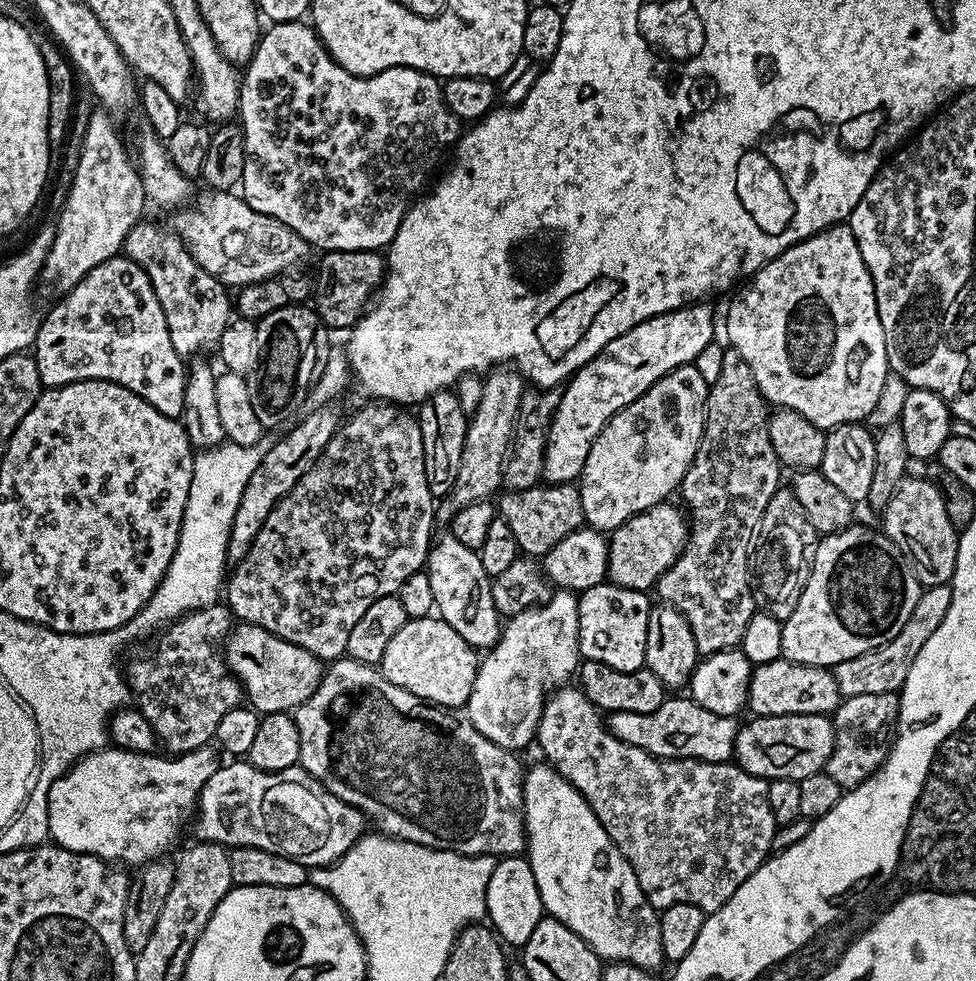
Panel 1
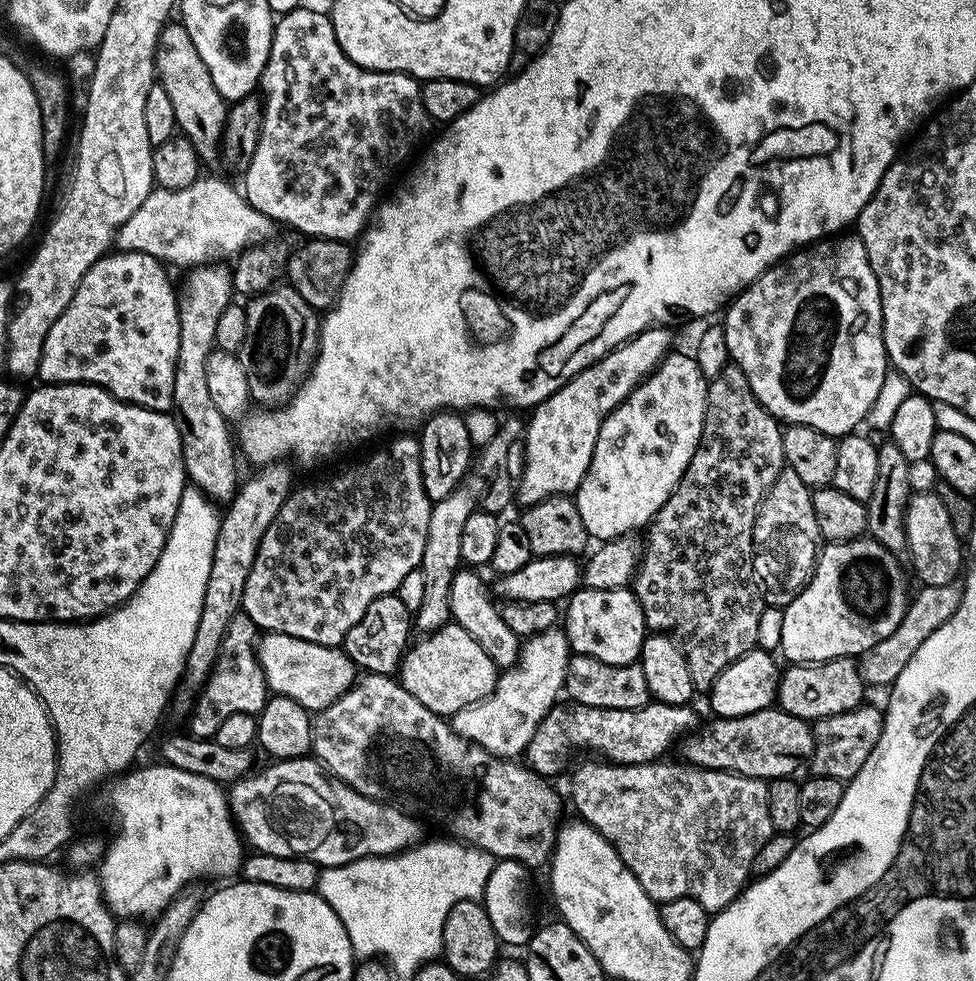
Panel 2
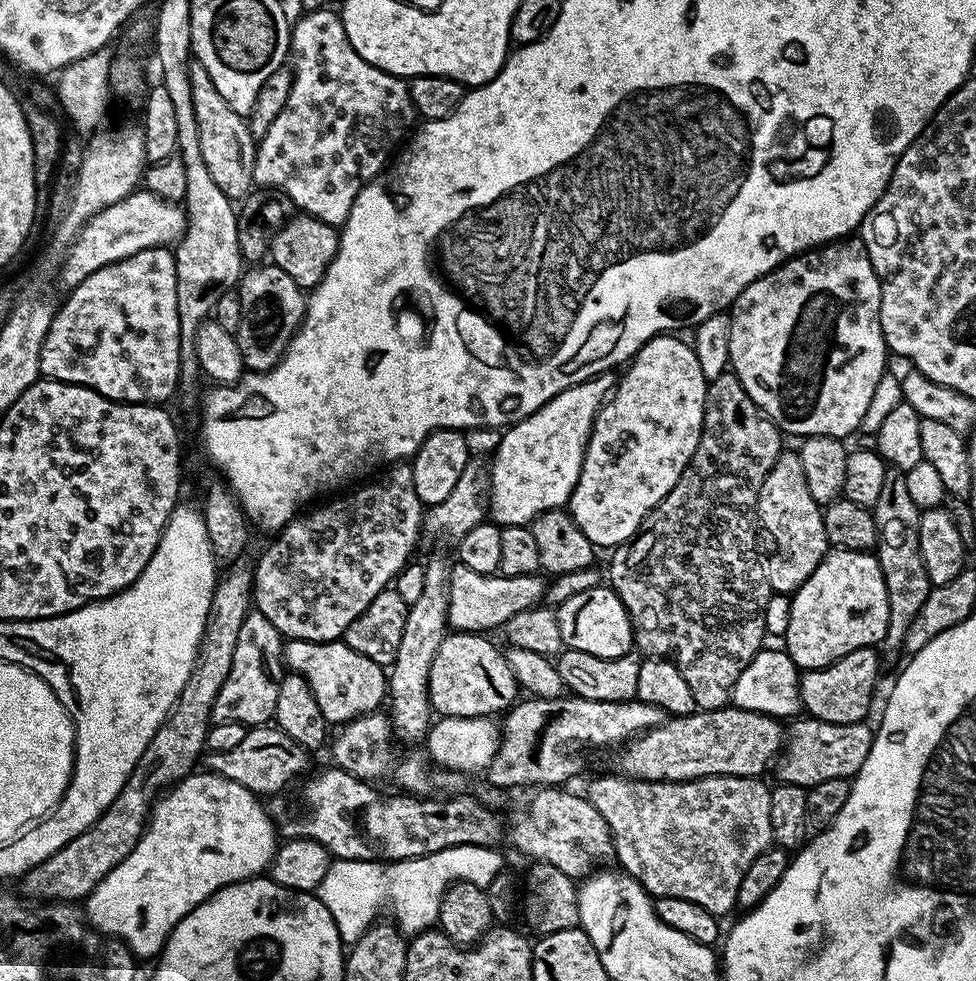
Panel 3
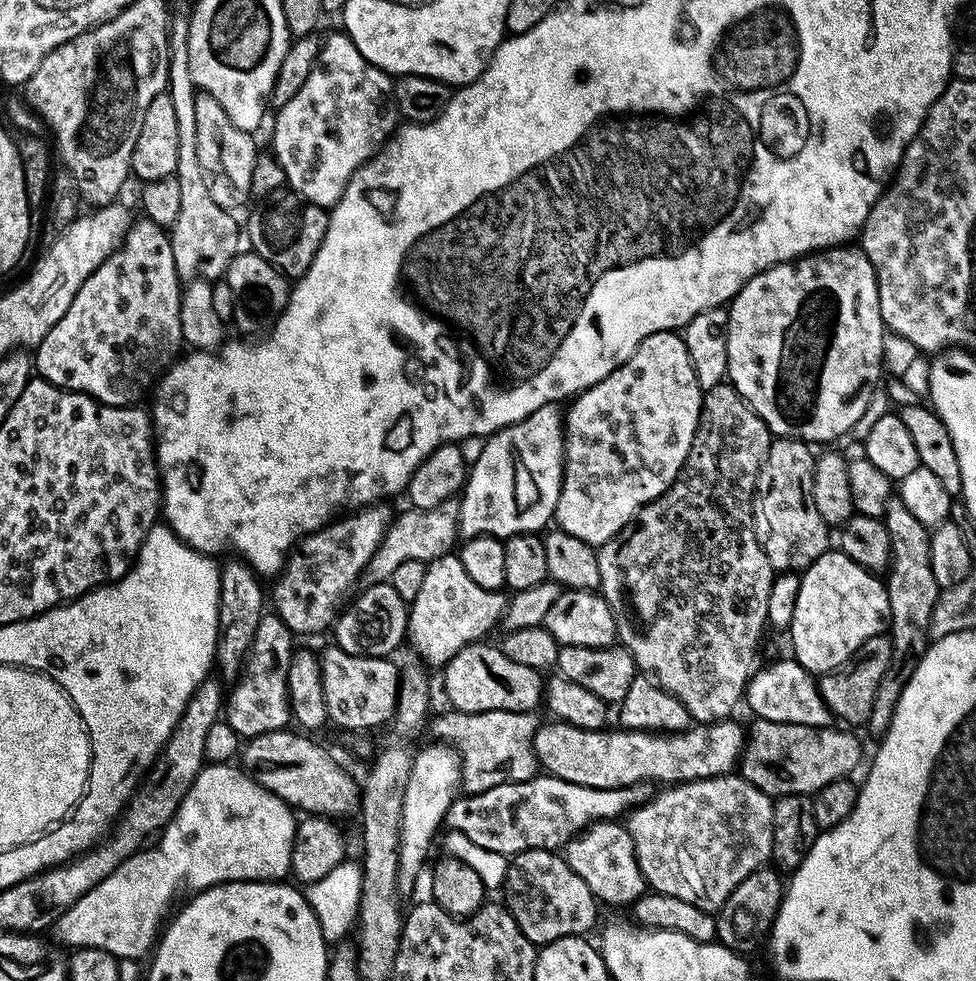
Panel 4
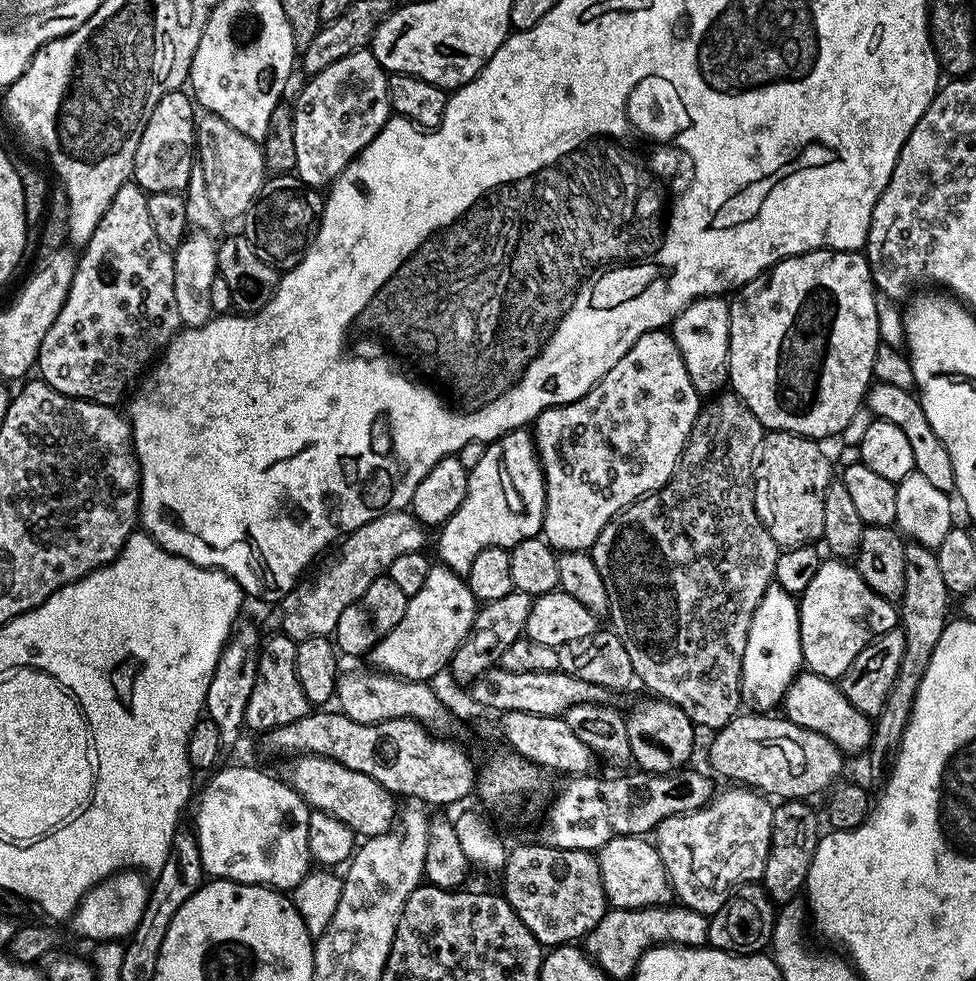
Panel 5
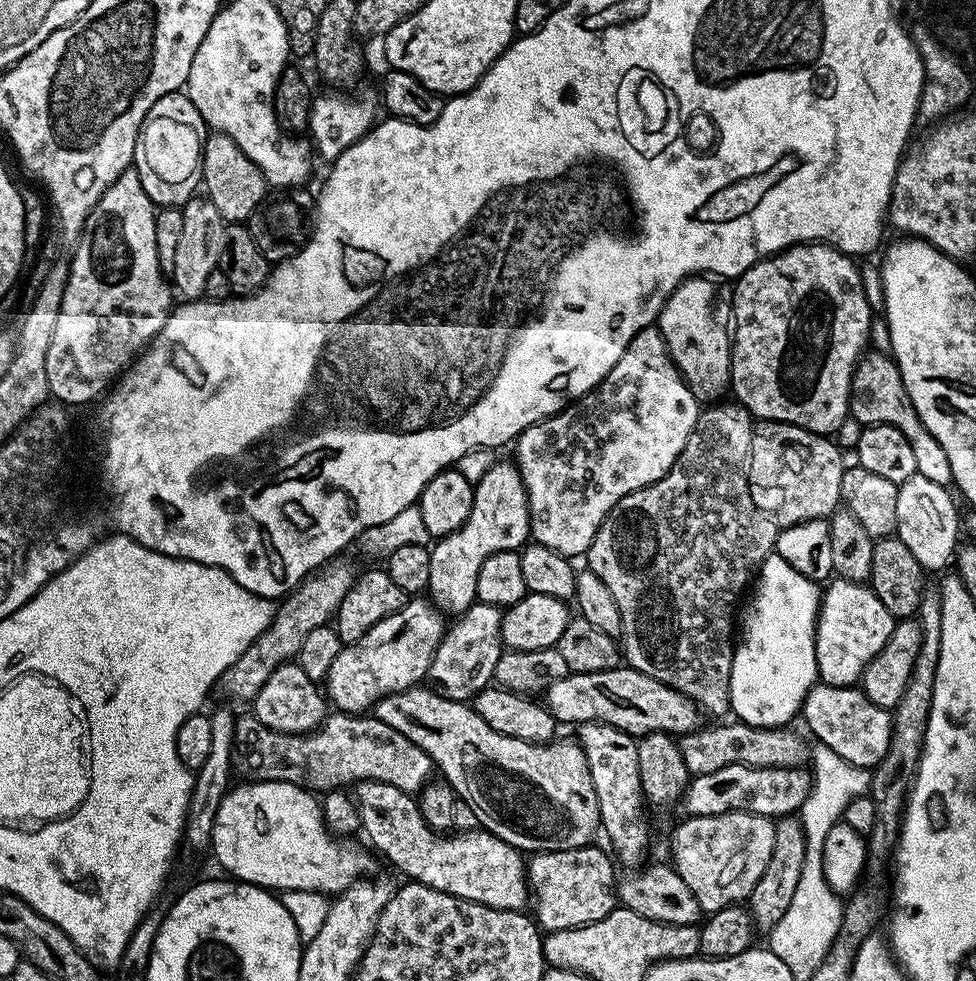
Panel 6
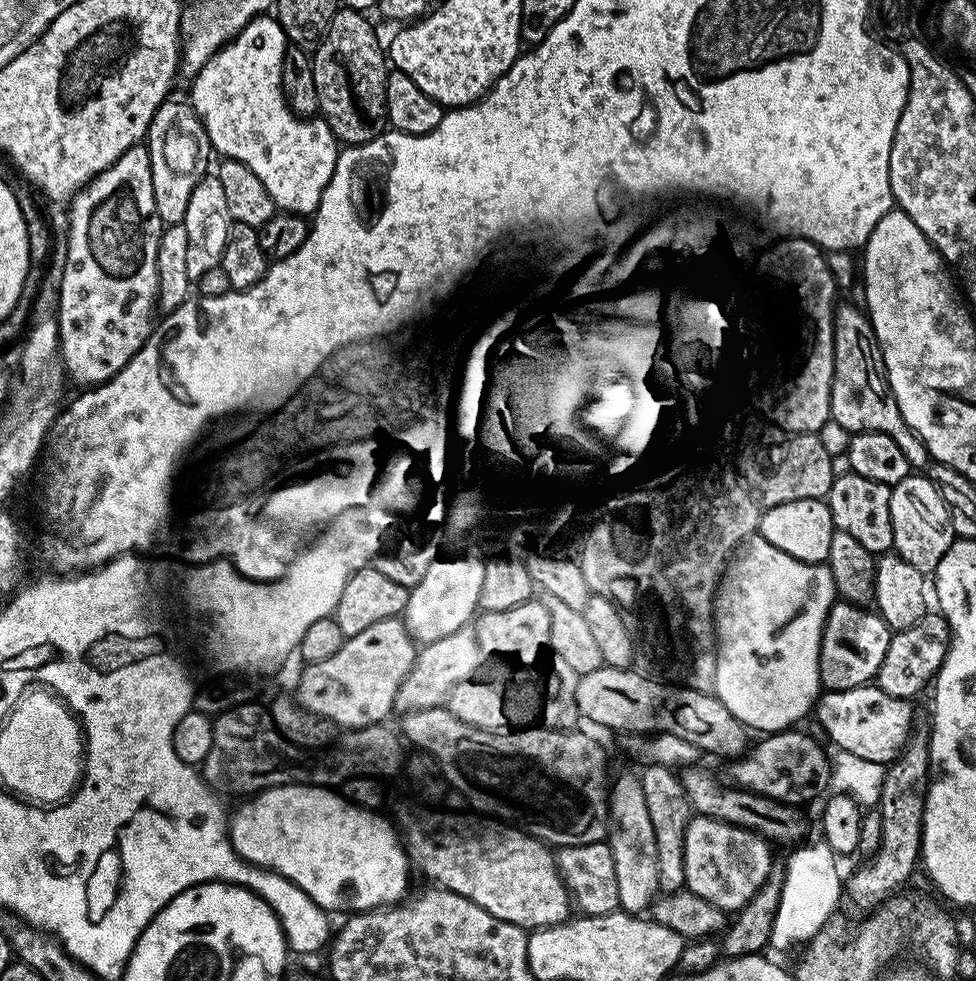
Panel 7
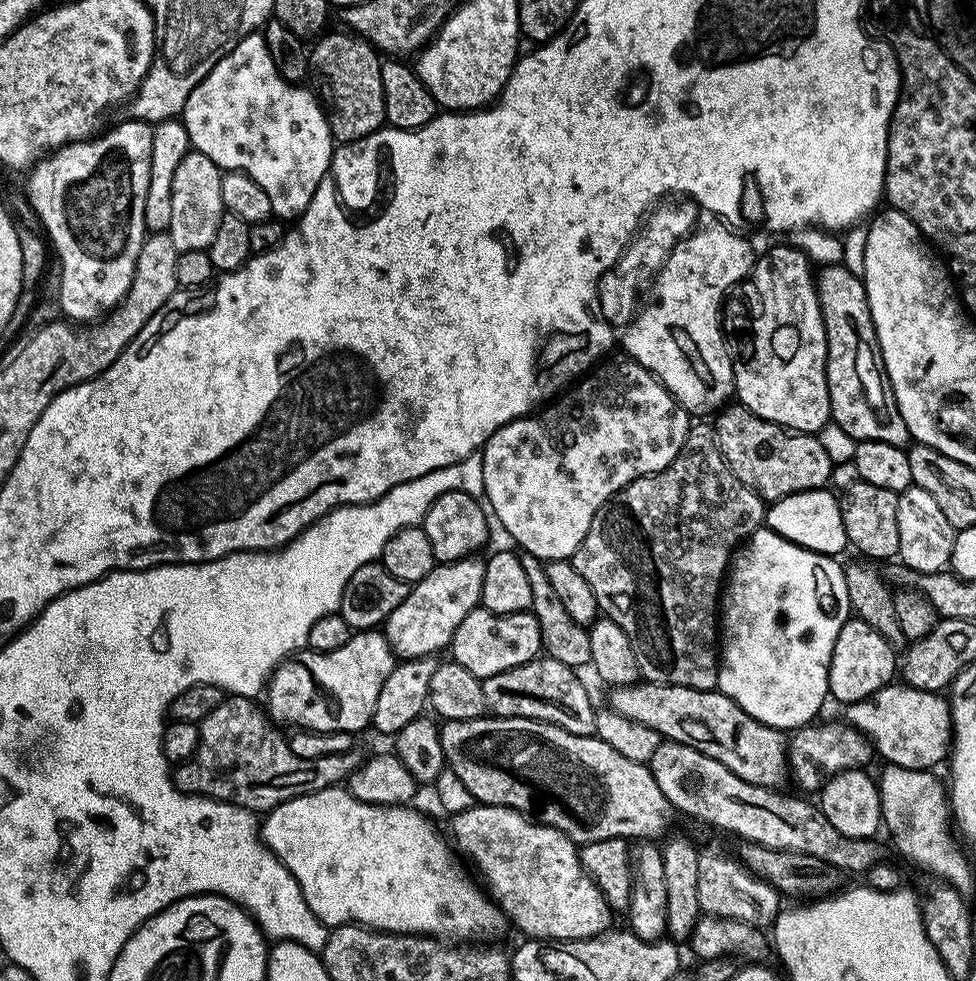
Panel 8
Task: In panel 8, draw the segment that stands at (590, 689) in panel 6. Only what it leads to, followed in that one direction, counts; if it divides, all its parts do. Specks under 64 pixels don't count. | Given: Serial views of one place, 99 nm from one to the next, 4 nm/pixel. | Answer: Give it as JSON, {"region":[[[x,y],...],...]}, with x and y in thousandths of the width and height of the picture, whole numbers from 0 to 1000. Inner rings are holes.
{"region":[[[653,695],[651,697],[636,697],[626,702],[627,714],[625,720],[639,728],[641,732],[658,736],[658,740],[666,740],[666,744],[674,744],[678,752],[693,754],[697,758],[707,760],[723,773],[732,773],[732,777],[740,777],[756,793],[769,799],[779,799],[782,803],[798,804],[802,795],[808,794],[807,760],[805,750],[800,743],[790,742],[764,728],[764,724],[757,722],[746,709],[741,709],[736,703],[720,705],[714,701],[691,699],[690,697],[669,697],[667,695]]]}

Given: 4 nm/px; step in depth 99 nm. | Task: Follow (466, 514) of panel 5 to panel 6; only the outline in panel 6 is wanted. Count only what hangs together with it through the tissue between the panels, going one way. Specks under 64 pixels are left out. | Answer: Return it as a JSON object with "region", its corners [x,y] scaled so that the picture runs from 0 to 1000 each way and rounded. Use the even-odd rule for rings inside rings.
{"region":[[[509,468],[502,479],[494,483],[484,503],[486,512],[482,516],[482,528],[460,546],[450,547],[444,554],[447,556],[441,559],[441,593],[436,603],[442,615],[455,626],[470,626],[489,615],[490,581],[494,581],[494,573],[498,573],[502,565],[528,563],[543,550],[541,505],[524,468]]]}

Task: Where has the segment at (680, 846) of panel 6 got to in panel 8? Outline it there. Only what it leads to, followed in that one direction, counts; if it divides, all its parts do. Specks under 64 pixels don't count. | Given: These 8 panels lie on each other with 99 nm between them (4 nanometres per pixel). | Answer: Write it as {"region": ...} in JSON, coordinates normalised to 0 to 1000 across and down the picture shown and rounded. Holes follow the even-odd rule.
{"region":[[[722,867],[718,872],[715,879],[715,919],[718,931],[740,934],[743,938],[787,944],[801,929],[799,917],[800,910],[778,893],[772,893],[757,876],[749,877],[738,869]]]}

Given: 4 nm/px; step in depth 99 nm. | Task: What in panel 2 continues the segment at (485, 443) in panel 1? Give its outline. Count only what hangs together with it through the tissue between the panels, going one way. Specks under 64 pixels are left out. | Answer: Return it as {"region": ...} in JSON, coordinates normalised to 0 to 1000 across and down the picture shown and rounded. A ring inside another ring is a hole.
{"region":[[[478,495],[467,497],[457,508],[446,511],[441,524],[441,540],[436,544],[436,561],[432,561],[432,573],[429,581],[433,590],[432,618],[424,626],[424,640],[427,645],[442,646],[460,635],[461,597],[468,583],[472,582],[473,540],[482,524],[489,521],[490,506]]]}

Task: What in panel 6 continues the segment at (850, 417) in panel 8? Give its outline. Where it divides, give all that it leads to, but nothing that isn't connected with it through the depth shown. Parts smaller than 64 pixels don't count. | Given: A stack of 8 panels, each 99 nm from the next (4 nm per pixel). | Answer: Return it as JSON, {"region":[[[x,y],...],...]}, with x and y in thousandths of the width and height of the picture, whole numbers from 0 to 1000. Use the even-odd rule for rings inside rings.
{"region":[[[891,359],[882,362],[877,368],[877,376],[873,382],[873,397],[869,407],[872,427],[878,428],[883,434],[907,432],[924,438],[928,451],[932,451],[932,456],[936,459],[941,484],[953,487],[953,491],[961,491],[961,495],[971,497],[976,492],[973,467],[969,467],[969,459],[961,455],[957,442],[953,442],[953,438],[949,438],[949,434],[941,426],[917,367],[907,360],[905,363],[902,359]]]}

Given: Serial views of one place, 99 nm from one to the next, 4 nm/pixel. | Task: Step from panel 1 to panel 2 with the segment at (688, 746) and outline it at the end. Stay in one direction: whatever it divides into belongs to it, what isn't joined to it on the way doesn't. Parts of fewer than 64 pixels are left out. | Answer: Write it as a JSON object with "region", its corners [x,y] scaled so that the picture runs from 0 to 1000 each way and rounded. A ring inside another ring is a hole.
{"region":[[[665,716],[650,724],[621,724],[587,717],[581,721],[564,723],[539,764],[540,782],[558,793],[572,790],[581,781],[589,762],[603,762],[607,766],[603,768],[614,769],[620,776],[629,779],[667,779],[683,772],[680,770],[693,757],[694,761],[715,742],[712,721],[703,718]]]}

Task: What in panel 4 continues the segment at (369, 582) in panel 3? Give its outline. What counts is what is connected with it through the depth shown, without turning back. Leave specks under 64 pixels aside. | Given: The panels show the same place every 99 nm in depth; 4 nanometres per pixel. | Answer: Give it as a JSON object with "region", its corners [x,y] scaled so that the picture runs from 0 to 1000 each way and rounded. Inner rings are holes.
{"region":[[[390,512],[379,514],[360,524],[349,525],[339,531],[333,538],[328,538],[324,542],[319,542],[317,546],[310,546],[307,554],[300,558],[295,565],[295,570],[291,572],[290,579],[282,588],[279,603],[277,599],[277,616],[281,619],[282,627],[293,634],[293,638],[304,649],[320,648],[323,644],[332,644],[341,639],[344,629],[348,627],[353,619],[355,613],[362,607],[361,598],[373,586],[373,578],[383,569],[391,548],[398,543],[398,538],[404,529],[401,513]]]}

